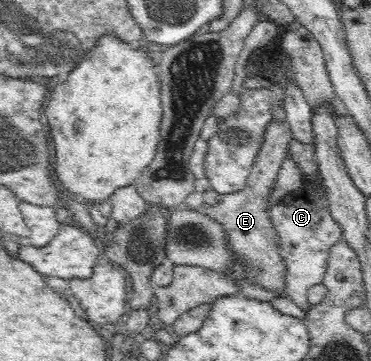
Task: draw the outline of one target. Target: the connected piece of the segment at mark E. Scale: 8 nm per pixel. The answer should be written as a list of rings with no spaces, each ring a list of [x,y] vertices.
[[[271,122],[270,126],[266,128],[266,136],[264,136],[264,142],[260,147],[257,154],[256,164],[254,164],[254,170],[250,174],[250,178],[246,183],[246,186],[241,191],[234,193],[226,193],[221,195],[219,200],[214,205],[205,203],[202,208],[209,217],[212,217],[214,221],[222,225],[222,229],[227,235],[227,246],[232,251],[232,264],[228,266],[228,269],[224,272],[216,272],[216,270],[210,270],[210,268],[204,268],[202,266],[184,266],[182,264],[172,267],[173,269],[173,283],[165,287],[155,286],[154,305],[158,308],[158,316],[162,322],[167,325],[173,325],[176,319],[186,311],[199,307],[200,305],[213,304],[213,302],[219,297],[224,295],[242,295],[243,290],[241,286],[248,281],[248,283],[254,283],[258,287],[262,287],[268,291],[276,291],[276,293],[285,292],[285,276],[287,275],[287,266],[285,266],[285,260],[281,256],[282,239],[278,235],[278,231],[274,228],[273,222],[270,222],[270,216],[268,216],[268,210],[270,210],[270,202],[268,202],[269,196],[273,194],[279,171],[283,167],[285,159],[285,146],[288,146],[288,140],[292,137],[291,129],[288,124],[278,124],[278,122]]]

